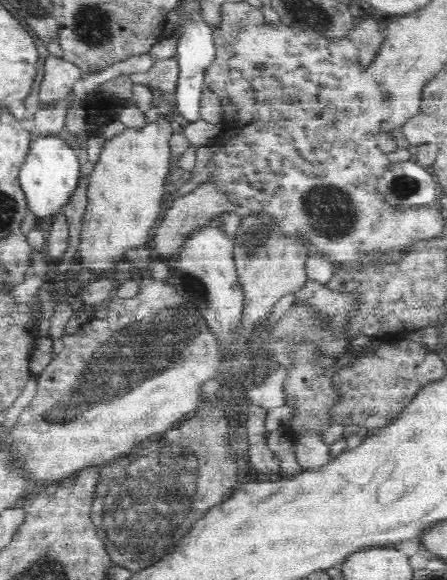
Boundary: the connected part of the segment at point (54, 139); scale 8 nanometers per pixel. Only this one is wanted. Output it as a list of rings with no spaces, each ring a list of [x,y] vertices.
[[[37,135],[36,141],[31,141],[30,150],[23,165],[21,166],[18,178],[20,186],[24,191],[24,199],[37,219],[47,219],[63,209],[63,205],[69,203],[73,191],[79,185],[81,176],[81,165],[78,162],[75,151],[70,145],[66,145],[56,135]]]

